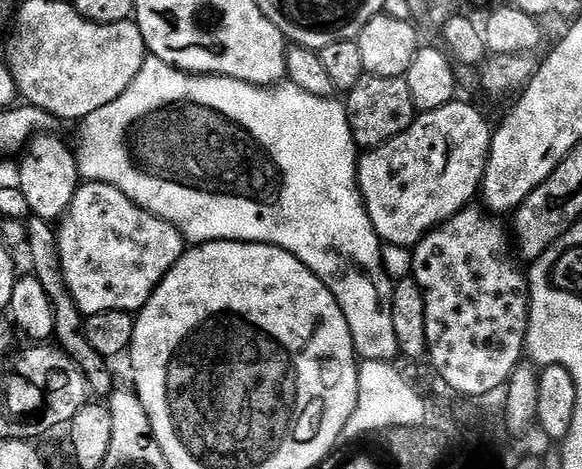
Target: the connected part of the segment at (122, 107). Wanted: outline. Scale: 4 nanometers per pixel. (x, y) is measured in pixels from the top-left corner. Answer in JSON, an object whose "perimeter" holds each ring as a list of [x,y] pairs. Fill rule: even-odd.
{"perimeter":[[[151,57],[145,58],[145,63],[141,65],[140,72],[132,79],[132,84],[125,89],[124,92],[117,94],[115,97],[109,99],[106,106],[98,109],[94,114],[89,115],[87,119],[83,120],[82,127],[84,132],[80,135],[80,151],[78,147],[78,166],[80,174],[85,180],[94,183],[105,183],[110,185],[114,189],[118,189],[126,197],[130,197],[130,201],[134,201],[140,206],[143,211],[149,211],[151,215],[155,215],[157,219],[168,223],[172,227],[177,227],[186,238],[189,239],[189,244],[199,245],[202,243],[268,243],[272,247],[281,247],[283,251],[288,251],[293,255],[305,269],[312,272],[317,278],[324,283],[324,288],[328,290],[332,297],[335,299],[335,306],[340,308],[340,319],[342,323],[348,326],[348,335],[352,338],[352,345],[355,351],[360,355],[361,360],[380,360],[383,362],[393,362],[395,356],[399,356],[401,352],[400,342],[395,335],[395,329],[392,325],[386,325],[386,311],[383,306],[380,305],[377,290],[374,289],[374,285],[371,283],[371,279],[368,274],[365,274],[367,269],[378,269],[379,264],[386,263],[386,257],[382,254],[384,249],[383,240],[373,230],[368,220],[368,215],[364,212],[363,202],[358,194],[358,188],[354,182],[354,167],[350,162],[348,163],[336,163],[336,127],[332,124],[332,115],[328,112],[329,100],[322,96],[311,95],[308,91],[305,91],[303,86],[296,85],[296,87],[284,87],[285,85],[276,85],[271,89],[266,87],[257,87],[254,83],[247,83],[246,81],[238,81],[237,79],[231,79],[230,77],[222,77],[221,75],[189,75],[187,71],[180,71],[177,67],[172,67],[168,63],[163,63],[161,59],[154,59]]]}

